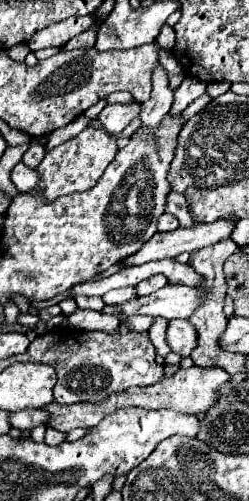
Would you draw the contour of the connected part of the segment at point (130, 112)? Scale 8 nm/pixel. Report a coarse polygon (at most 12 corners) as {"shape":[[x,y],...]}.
{"shape":[[141,103],[107,105],[99,113],[105,131],[121,133],[139,117]]}

